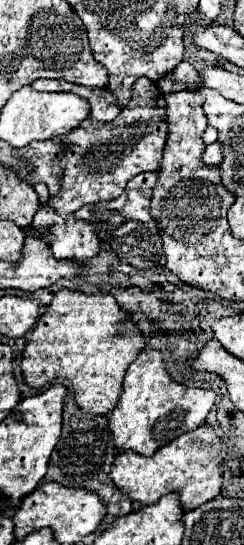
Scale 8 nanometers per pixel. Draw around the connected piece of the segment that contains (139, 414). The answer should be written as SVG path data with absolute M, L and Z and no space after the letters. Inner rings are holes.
M144 349L136 357L136 361L128 367L120 401L108 413L110 431L114 431L116 437L114 443L120 451L132 449L142 455L152 455L156 449L176 439L178 435L200 427L206 415L210 413L214 401L216 401L216 393L212 389L172 381L170 373L166 371L166 363L162 361L162 353L158 349ZM146 443L152 445L146 447Z

